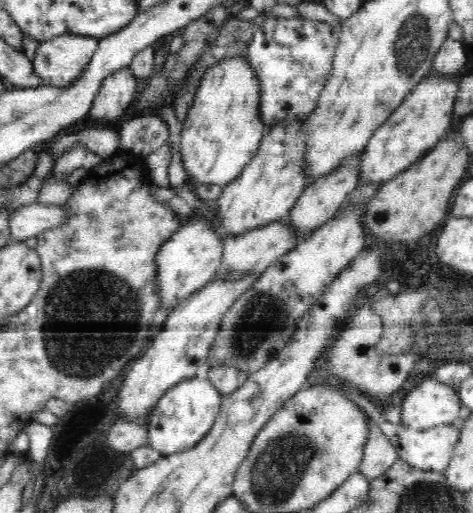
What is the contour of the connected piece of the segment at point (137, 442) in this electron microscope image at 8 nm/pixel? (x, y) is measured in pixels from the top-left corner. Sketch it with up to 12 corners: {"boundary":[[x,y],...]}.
{"boundary":[[117,420],[105,445],[129,454],[148,444],[146,426]]}

